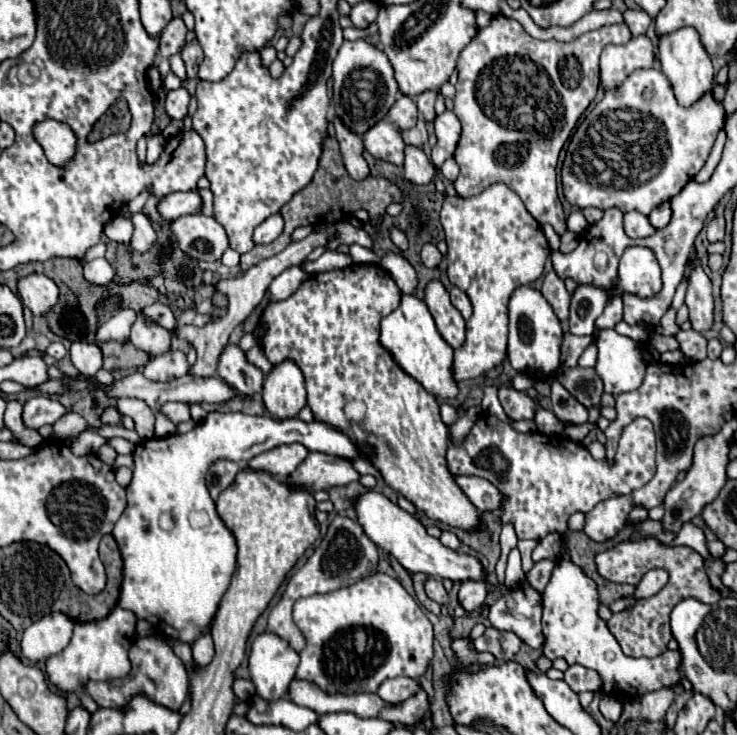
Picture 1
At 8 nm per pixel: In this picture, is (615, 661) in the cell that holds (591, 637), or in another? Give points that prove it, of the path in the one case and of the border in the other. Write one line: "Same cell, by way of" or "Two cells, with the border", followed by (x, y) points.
Same cell, by way of (606, 667)

